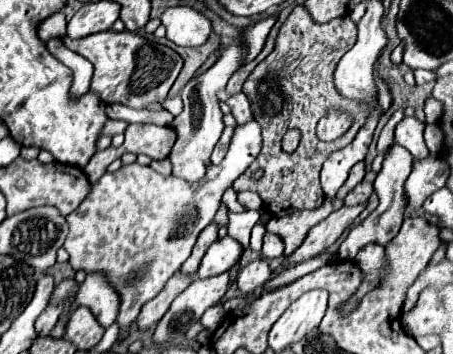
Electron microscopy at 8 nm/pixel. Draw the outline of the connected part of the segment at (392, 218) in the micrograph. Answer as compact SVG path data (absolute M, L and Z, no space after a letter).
M399 144L391 146L389 154L385 156L383 168L375 180L375 192L379 196L379 206L361 224L351 228L351 232L347 234L347 238L343 240L339 248L339 258L355 258L355 254L367 244L387 246L387 242L391 242L397 236L401 222L403 222L403 212L405 212L405 180L411 174L411 162L413 162L413 156L403 146Z

